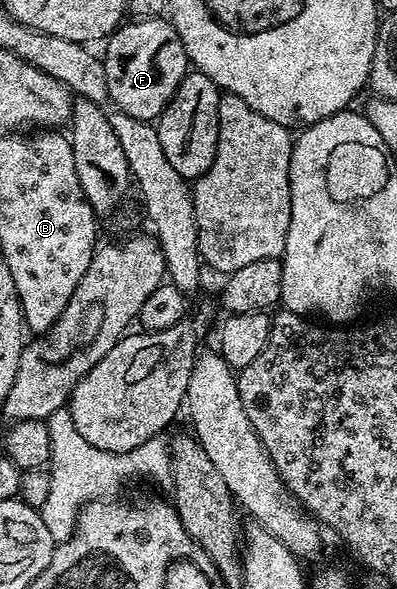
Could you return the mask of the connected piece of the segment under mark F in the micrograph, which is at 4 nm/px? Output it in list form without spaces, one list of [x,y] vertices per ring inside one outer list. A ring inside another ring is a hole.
[[[161,16],[130,19],[108,37],[105,46],[103,61],[112,107],[131,118],[156,121],[191,70],[189,55],[172,20]]]

